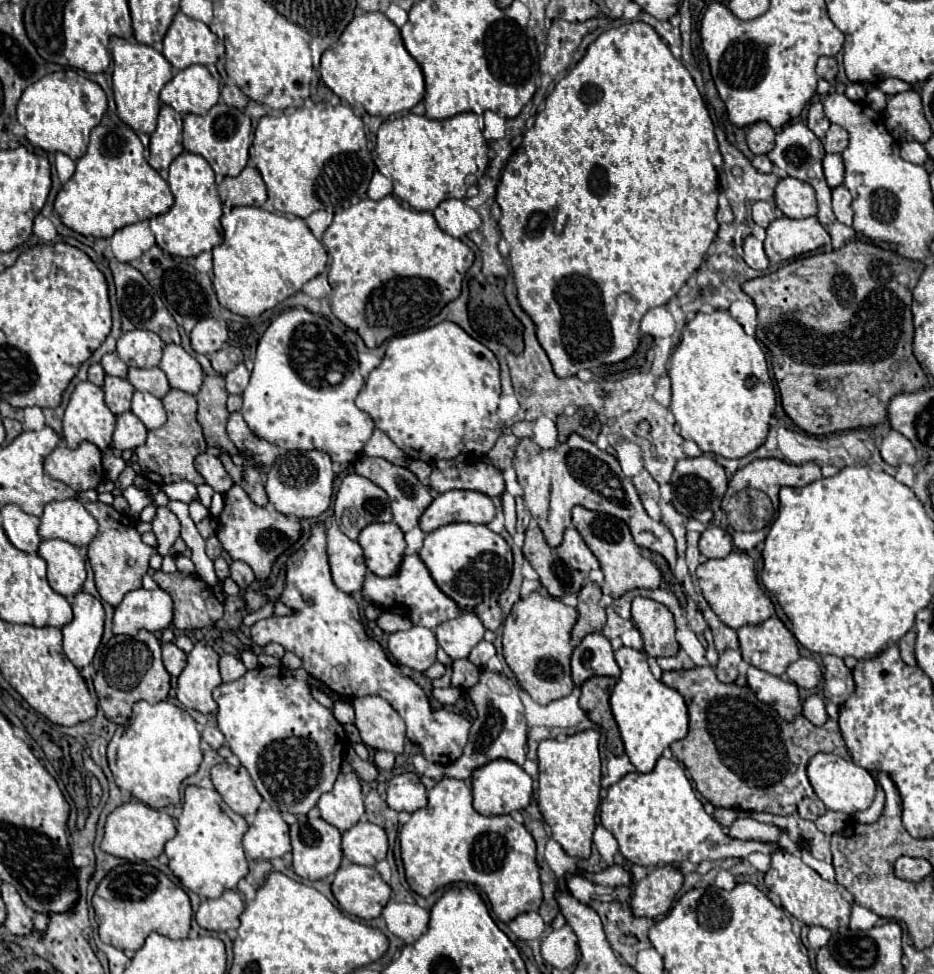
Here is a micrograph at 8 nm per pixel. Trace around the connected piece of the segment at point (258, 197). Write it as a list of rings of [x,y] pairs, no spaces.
[[[245,167],[237,177],[225,177],[219,183],[219,197],[227,207],[261,207],[267,199],[267,191],[259,171],[253,167]]]

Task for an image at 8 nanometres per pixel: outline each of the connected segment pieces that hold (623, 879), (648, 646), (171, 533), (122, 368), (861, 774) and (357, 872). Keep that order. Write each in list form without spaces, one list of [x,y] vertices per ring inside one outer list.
[[[611,865],[601,873],[585,873],[585,871],[581,871],[581,875],[585,879],[589,879],[591,883],[609,885],[609,887],[621,887],[621,885],[633,883],[633,875],[629,875],[621,865]]]
[[[635,597],[631,615],[643,635],[645,653],[649,657],[671,657],[679,651],[679,643],[675,639],[675,619],[665,605],[647,597]]]
[[[157,507],[157,515],[153,519],[153,533],[159,541],[157,553],[161,557],[169,555],[175,539],[179,539],[179,533],[181,533],[179,519],[175,519],[175,515],[171,511],[167,511],[167,507]]]
[[[107,353],[107,355],[103,355],[101,365],[103,365],[103,369],[105,369],[105,373],[107,373],[107,375],[127,377],[129,367],[127,367],[127,363],[125,363],[125,361],[121,361],[121,359],[119,359],[119,355],[117,355],[117,353]]]
[[[817,753],[807,767],[807,775],[809,781],[817,793],[817,797],[825,803],[825,807],[829,811],[841,811],[847,815],[855,815],[857,811],[867,809],[873,799],[875,799],[875,781],[871,777],[871,773],[851,761],[841,759],[839,755],[831,755],[831,753]]]
[[[345,863],[333,879],[333,895],[345,913],[359,919],[375,919],[391,899],[391,887],[381,879],[375,867]]]

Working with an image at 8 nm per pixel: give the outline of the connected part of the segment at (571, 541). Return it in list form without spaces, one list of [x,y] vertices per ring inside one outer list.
[[[539,527],[527,529],[523,555],[531,563],[531,567],[539,573],[539,579],[551,597],[563,597],[565,593],[579,593],[579,589],[581,589],[585,577],[591,573],[591,569],[599,567],[599,561],[595,559],[591,549],[585,545],[585,541],[581,539],[581,535],[575,527],[569,527],[565,531],[565,539],[559,547],[549,547],[543,537],[543,531]]]

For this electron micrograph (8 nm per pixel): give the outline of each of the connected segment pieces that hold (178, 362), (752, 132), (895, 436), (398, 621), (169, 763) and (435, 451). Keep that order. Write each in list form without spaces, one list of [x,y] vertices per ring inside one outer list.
[[[175,343],[165,345],[163,349],[163,359],[159,367],[165,371],[169,385],[173,389],[197,395],[199,387],[203,385],[203,371],[201,365],[181,347]]]
[[[755,121],[747,127],[747,145],[755,155],[765,155],[775,145],[775,131],[767,121]]]
[[[891,429],[885,435],[885,439],[881,443],[881,457],[883,457],[885,463],[889,463],[893,467],[899,467],[903,463],[915,465],[915,461],[917,461],[913,443],[907,437],[903,437],[899,431],[895,431],[895,429]]]
[[[383,611],[381,613],[381,617],[377,619],[377,625],[385,631],[385,633],[395,633],[395,631],[405,631],[405,629],[409,629],[413,623],[407,619],[407,617],[403,617],[403,615],[395,615],[395,613],[391,613],[391,611]]]
[[[137,701],[129,723],[117,727],[107,747],[109,769],[119,789],[129,791],[135,799],[155,809],[177,805],[181,801],[179,787],[183,779],[193,775],[201,765],[201,735],[195,725],[195,719],[177,705],[167,701],[155,705]]]
[[[443,321],[435,327],[389,339],[383,363],[369,373],[355,403],[361,411],[371,415],[375,427],[387,433],[409,459],[421,459],[433,465],[441,459],[475,463],[487,457],[487,451],[495,447],[503,433],[503,425],[497,417],[499,397],[501,381],[497,357],[457,323]]]

